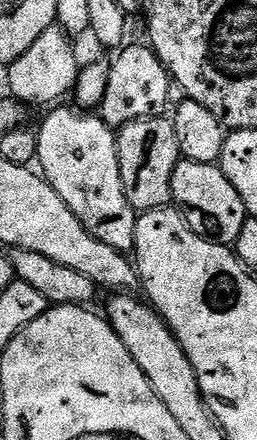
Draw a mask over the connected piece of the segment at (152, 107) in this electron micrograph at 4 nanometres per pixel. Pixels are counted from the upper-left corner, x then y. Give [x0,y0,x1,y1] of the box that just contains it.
[99,43,171,130]

